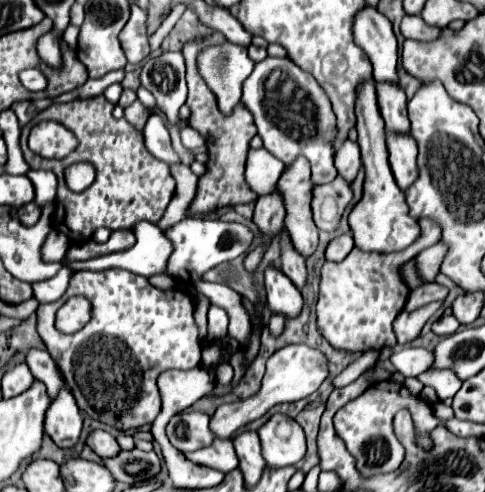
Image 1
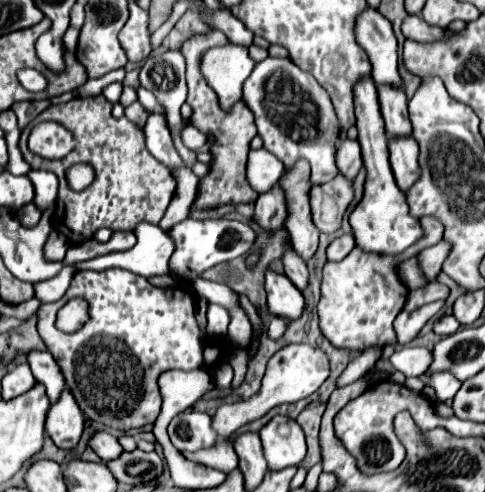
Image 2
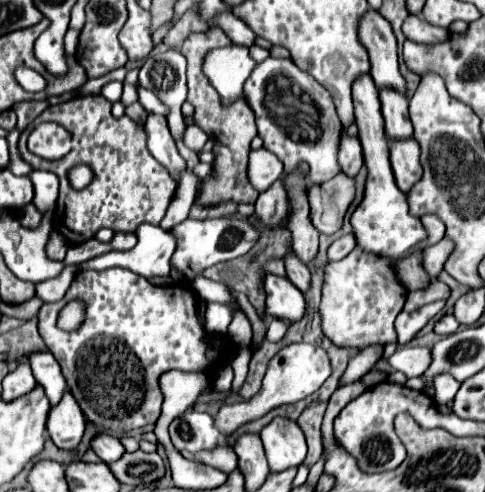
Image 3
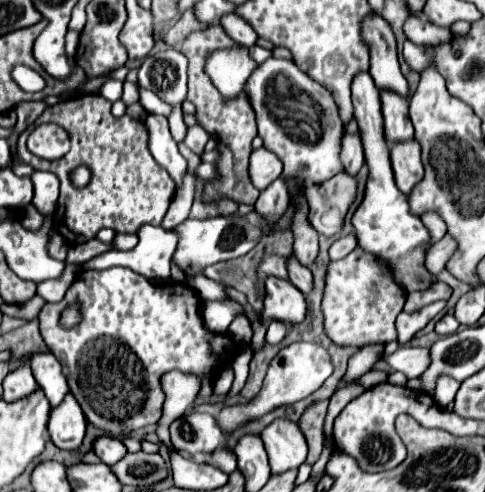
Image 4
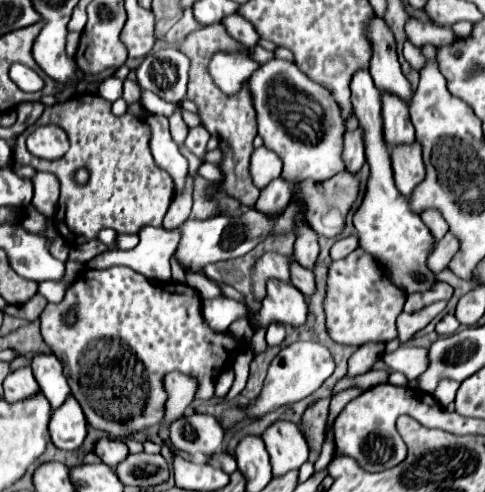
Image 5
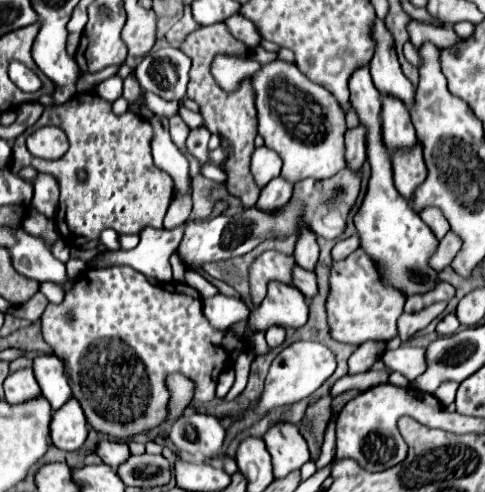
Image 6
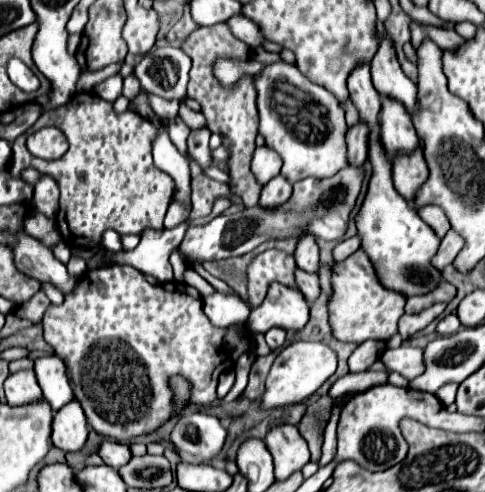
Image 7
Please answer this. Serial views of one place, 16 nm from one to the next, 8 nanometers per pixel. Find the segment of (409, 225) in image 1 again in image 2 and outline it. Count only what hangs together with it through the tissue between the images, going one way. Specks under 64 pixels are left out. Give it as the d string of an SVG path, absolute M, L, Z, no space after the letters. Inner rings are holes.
M360 78L358 84L354 86L354 108L356 108L356 126L358 126L358 140L362 146L362 158L368 170L364 184L364 198L350 214L350 226L354 230L356 246L360 246L364 252L400 256L420 238L424 238L424 230L420 226L420 220L410 216L406 194L394 182L394 174L390 170L390 160L388 160L388 138L384 134L384 120L380 116L378 90L372 78Z

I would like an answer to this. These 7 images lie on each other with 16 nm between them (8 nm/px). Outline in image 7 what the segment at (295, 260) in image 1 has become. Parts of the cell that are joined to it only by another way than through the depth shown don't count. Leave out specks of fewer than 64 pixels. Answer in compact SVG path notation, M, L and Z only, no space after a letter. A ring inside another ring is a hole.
M296 270L296 282L298 282L298 290L304 294L306 302L314 304L316 298L320 296L320 280L318 280L318 276Z

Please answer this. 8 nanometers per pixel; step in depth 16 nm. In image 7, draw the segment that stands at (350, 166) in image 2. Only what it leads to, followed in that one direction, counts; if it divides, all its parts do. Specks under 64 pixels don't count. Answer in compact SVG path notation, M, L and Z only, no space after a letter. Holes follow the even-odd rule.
M358 122L348 130L348 158L350 164L364 164L368 158L370 144L370 126L366 122Z

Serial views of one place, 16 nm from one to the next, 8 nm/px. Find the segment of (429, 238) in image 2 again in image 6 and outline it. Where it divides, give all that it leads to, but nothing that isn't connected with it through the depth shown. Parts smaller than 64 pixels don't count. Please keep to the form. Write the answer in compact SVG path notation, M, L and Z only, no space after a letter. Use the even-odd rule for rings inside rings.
M424 208L424 210L420 210L420 218L432 228L432 232L438 238L442 238L450 230L450 224L448 224L446 216L440 214L440 208Z

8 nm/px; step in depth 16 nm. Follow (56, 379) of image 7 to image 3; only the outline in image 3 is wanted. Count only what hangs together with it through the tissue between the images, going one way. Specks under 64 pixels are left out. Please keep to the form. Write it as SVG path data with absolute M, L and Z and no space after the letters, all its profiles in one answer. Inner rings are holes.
M36 352L36 354L30 354L30 366L36 382L44 388L50 404L56 406L62 400L64 392L68 390L66 378L62 374L58 360L50 352Z

